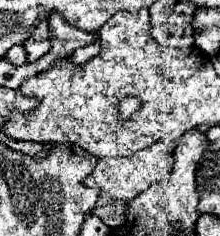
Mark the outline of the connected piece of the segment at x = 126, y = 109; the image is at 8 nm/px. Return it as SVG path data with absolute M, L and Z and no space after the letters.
M125 98L121 104L119 104L119 112L121 112L121 118L129 118L135 110L139 110L139 98Z

